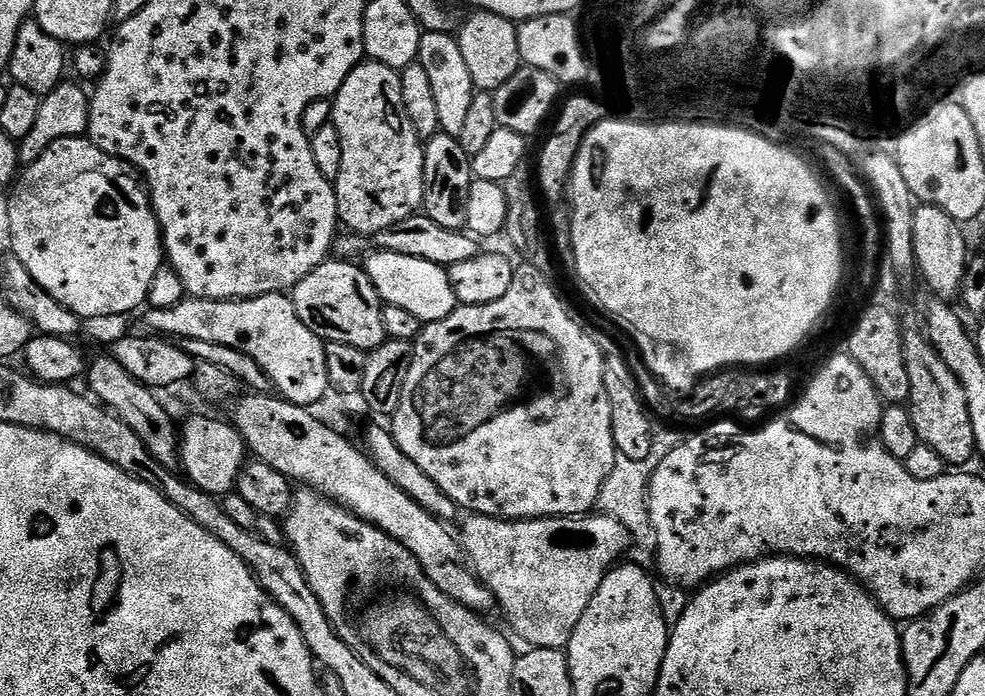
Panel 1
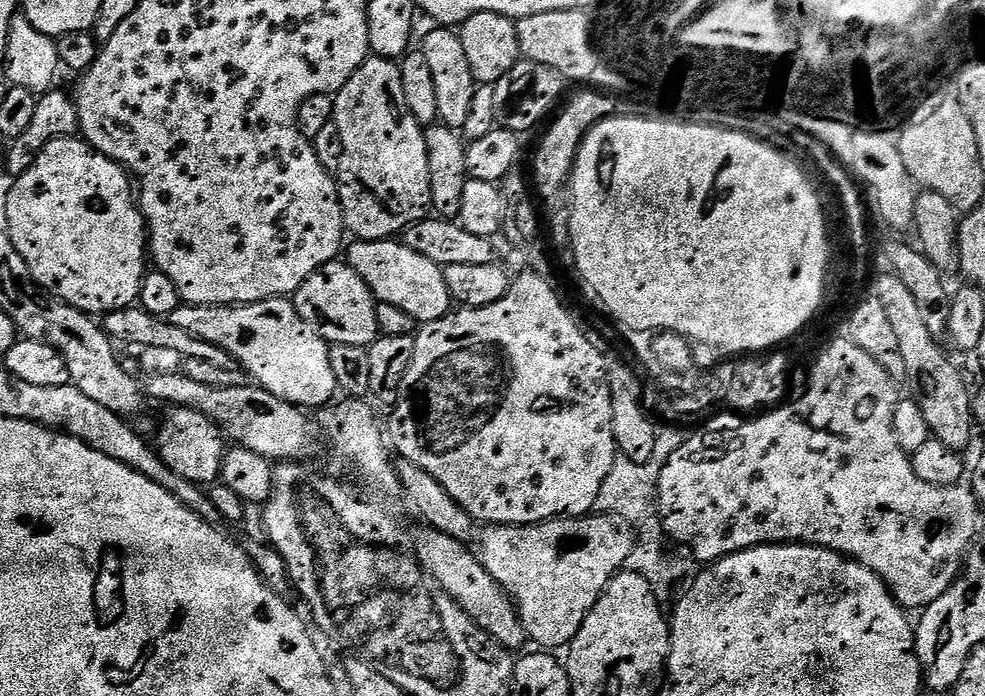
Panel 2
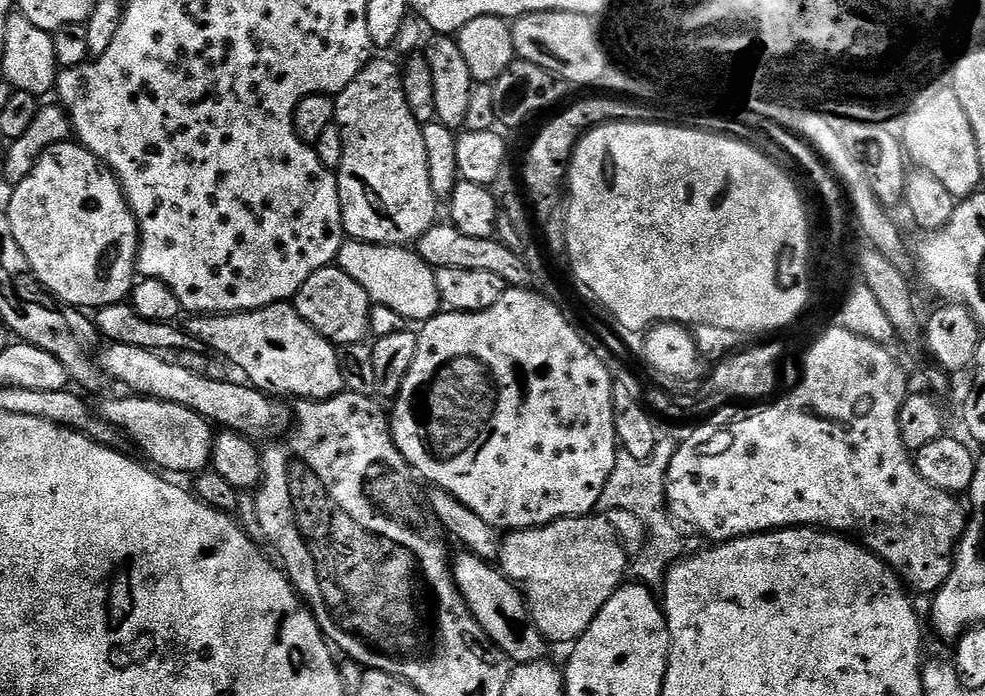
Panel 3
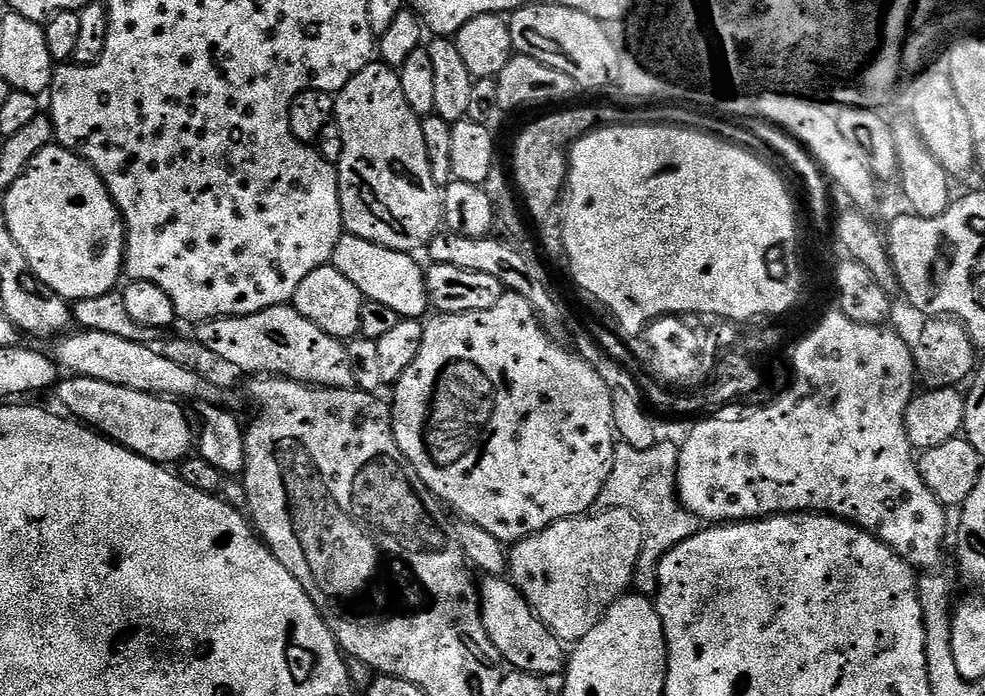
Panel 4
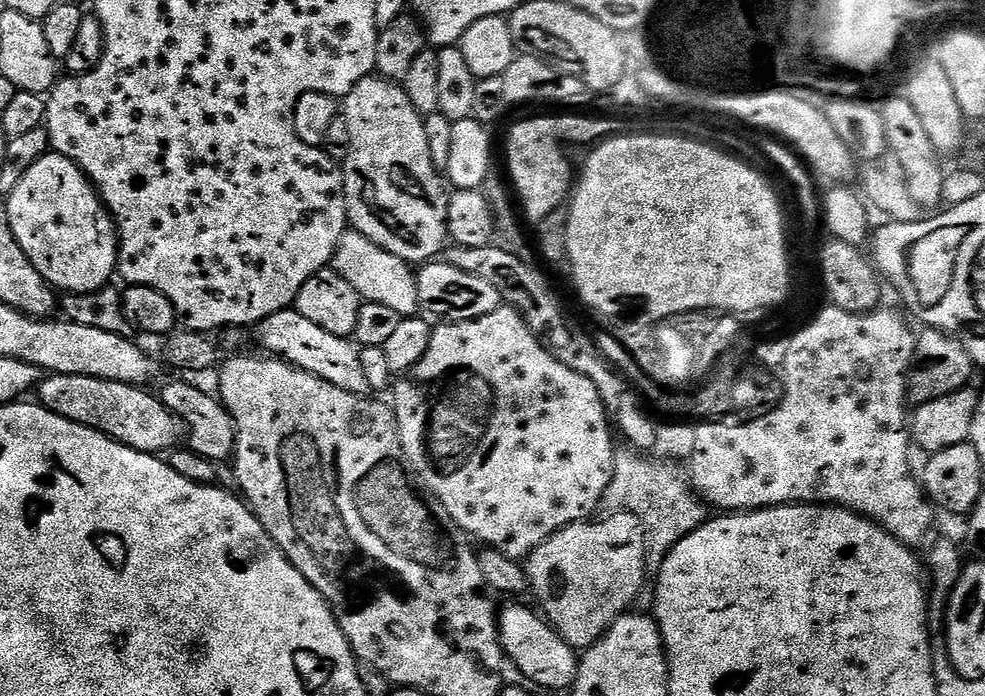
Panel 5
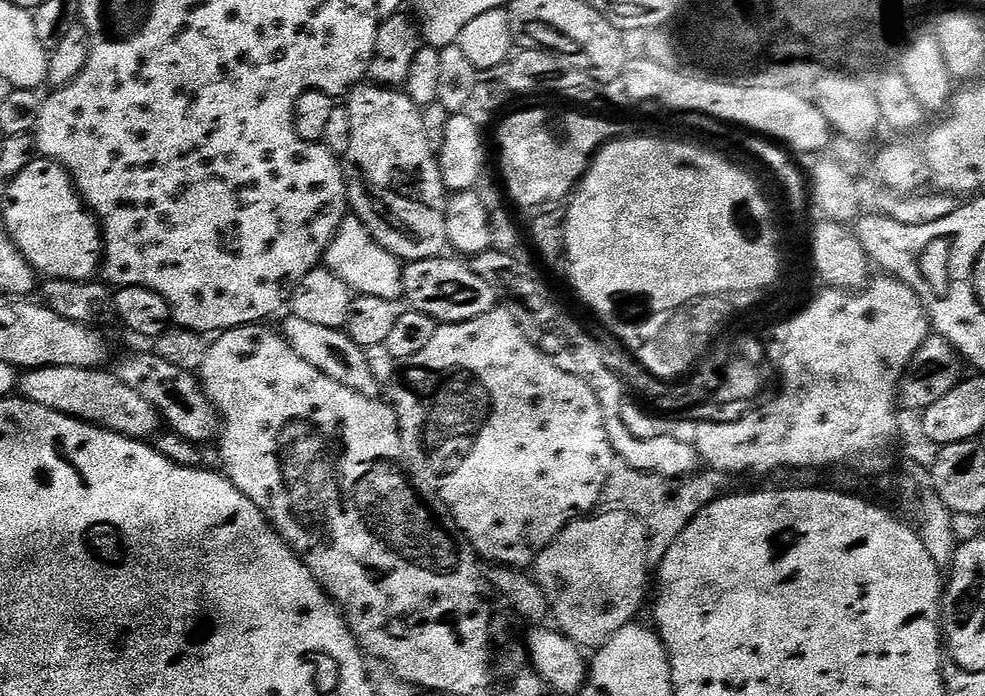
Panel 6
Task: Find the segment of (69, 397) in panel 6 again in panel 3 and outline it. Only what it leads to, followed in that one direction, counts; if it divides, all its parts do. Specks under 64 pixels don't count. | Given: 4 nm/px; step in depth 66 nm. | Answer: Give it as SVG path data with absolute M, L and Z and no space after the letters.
M124 394L124 397L106 401L102 415L115 428L121 429L127 439L129 436L153 460L151 463L165 473L195 474L209 467L214 439L213 425L186 406L165 400L151 400L148 396Z

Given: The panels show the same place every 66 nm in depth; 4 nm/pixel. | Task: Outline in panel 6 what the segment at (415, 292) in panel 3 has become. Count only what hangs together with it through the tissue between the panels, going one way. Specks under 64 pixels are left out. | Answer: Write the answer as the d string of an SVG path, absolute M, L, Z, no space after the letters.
M355 214L344 217L336 237L324 251L323 267L338 274L342 282L352 289L356 296L373 296L399 301L404 295L404 269L394 254L386 251L370 234L370 230Z

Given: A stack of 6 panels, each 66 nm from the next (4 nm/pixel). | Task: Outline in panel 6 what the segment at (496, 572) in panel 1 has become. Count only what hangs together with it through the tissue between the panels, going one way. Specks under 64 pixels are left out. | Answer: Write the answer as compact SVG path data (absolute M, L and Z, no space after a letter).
M604 510L601 516L597 514L589 514L578 520L571 520L565 528L563 528L554 538L554 542L550 542L550 546L546 546L546 550L542 550L542 554L536 559L534 565L534 579L540 584L542 591L548 599L548 606L551 615L558 623L559 631L563 632L565 636L569 636L575 644L579 644L585 650L599 650L610 637L618 634L618 630L622 630L626 625L633 623L637 619L636 616L640 612L640 607L644 604L644 599L650 596L650 588L648 592L648 573L650 567L648 565L648 545L650 537L648 530L645 528L642 521L630 512L623 510Z

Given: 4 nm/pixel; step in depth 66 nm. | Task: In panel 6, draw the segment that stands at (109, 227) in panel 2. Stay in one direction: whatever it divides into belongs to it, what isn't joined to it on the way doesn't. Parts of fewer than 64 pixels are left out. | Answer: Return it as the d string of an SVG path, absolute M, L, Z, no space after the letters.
M33 158L3 189L4 216L2 222L6 230L12 235L12 241L18 250L28 259L28 264L35 268L41 277L53 280L66 278L67 280L90 280L101 271L104 262L104 234L99 219L84 203L84 197L76 191L76 184L67 168L55 164L53 160Z

